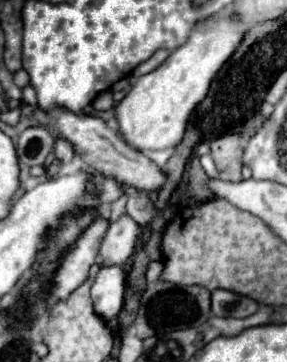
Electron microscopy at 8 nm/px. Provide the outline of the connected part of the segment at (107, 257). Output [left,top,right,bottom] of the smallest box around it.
[100,215,140,265]

